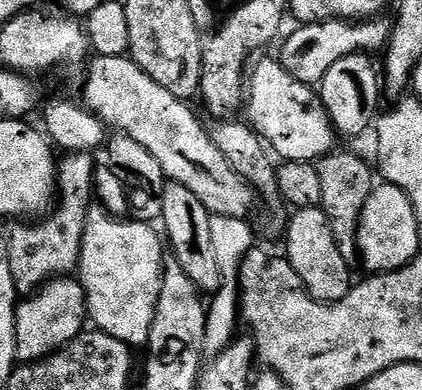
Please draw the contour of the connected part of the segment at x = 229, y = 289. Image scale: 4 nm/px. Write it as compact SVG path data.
M212 214L209 220L209 233L213 239L213 253L217 256L219 287L210 295L206 303L207 319L205 320L205 351L208 355L220 354L236 337L235 325L241 322L239 304L239 265L245 256L256 245L255 234L251 231L247 218L234 218Z

